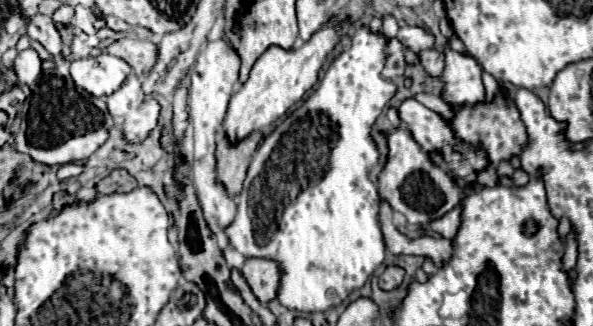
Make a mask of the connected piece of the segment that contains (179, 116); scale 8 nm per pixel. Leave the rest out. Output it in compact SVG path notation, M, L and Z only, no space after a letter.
M176 90L176 94L174 94L174 118L172 118L172 128L174 128L174 138L176 138L178 142L184 140L186 126L188 126L186 90Z

